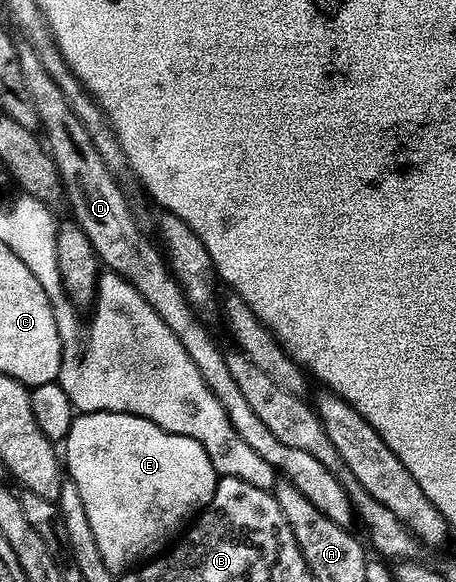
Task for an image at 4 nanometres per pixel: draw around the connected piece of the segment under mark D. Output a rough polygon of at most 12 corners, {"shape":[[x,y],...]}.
{"shape":[[18,44],[46,150],[99,261],[180,338],[236,434],[325,518],[354,504],[252,414],[226,352],[142,237],[40,54]]}

